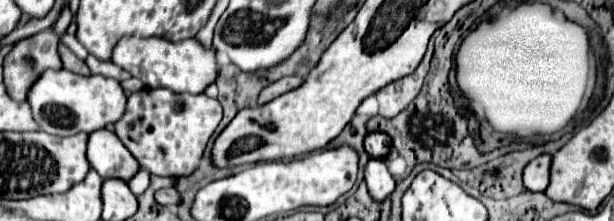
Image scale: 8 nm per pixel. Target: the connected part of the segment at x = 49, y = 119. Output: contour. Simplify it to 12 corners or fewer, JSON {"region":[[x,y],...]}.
{"region":[[48,69],[28,93],[34,121],[60,137],[120,121],[120,81]]}

